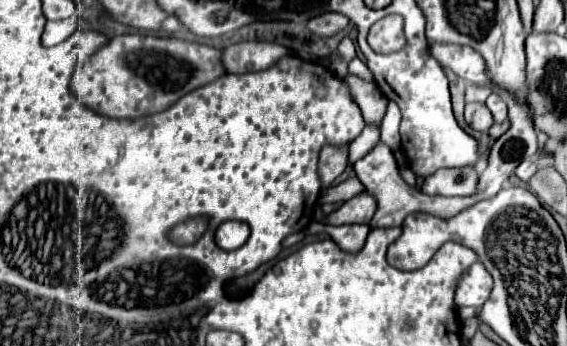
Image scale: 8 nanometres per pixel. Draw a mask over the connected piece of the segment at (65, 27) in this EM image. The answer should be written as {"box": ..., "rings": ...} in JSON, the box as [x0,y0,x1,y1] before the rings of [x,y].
{"box":[42,16,78,46],"rings":[[[76,16],[62,20],[62,22],[48,22],[44,28],[44,34],[42,34],[42,44],[54,46],[54,44],[64,42],[76,30],[76,22],[78,22]]]}

